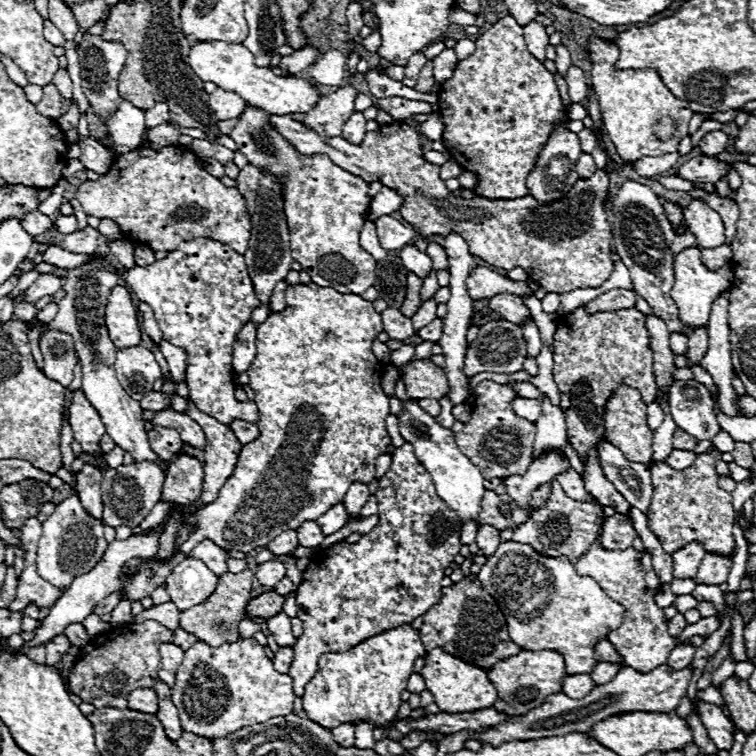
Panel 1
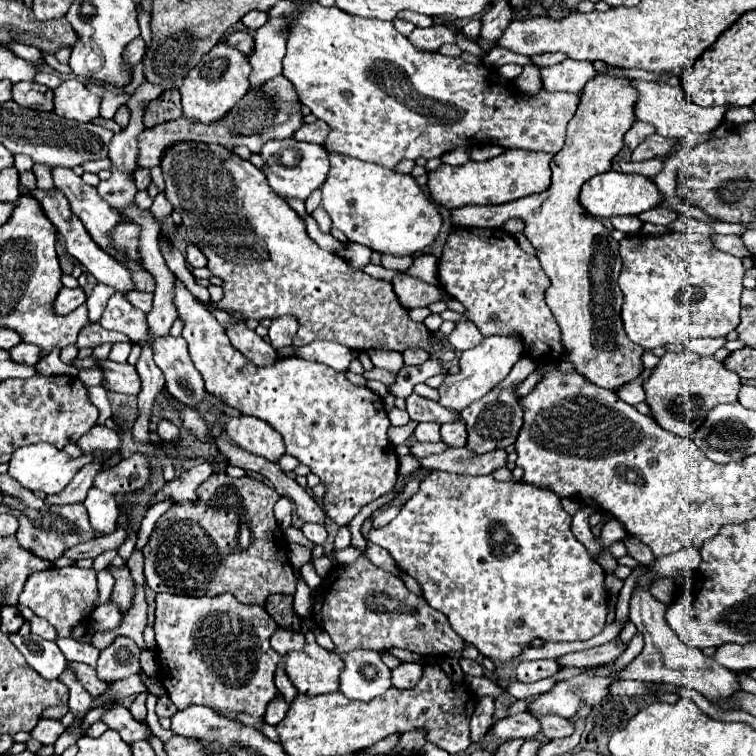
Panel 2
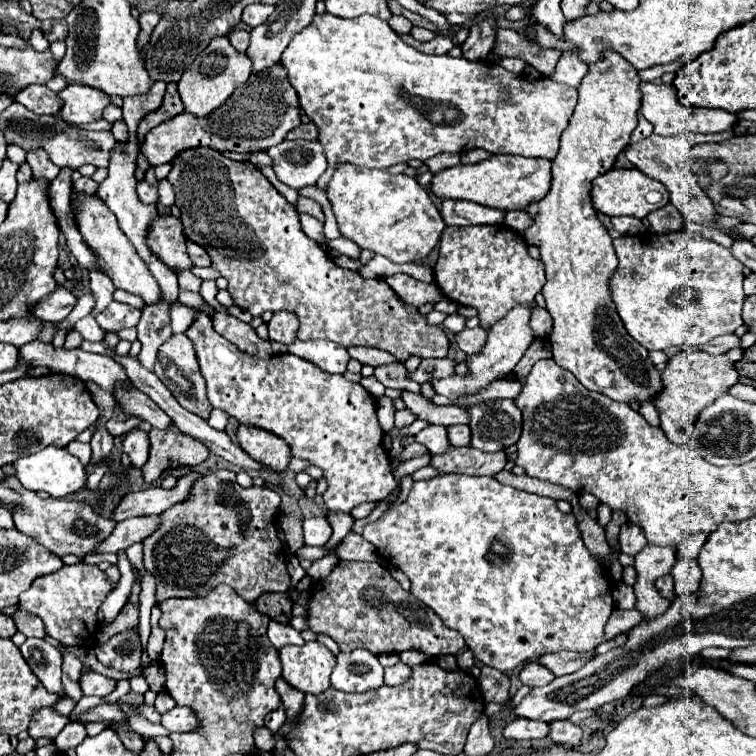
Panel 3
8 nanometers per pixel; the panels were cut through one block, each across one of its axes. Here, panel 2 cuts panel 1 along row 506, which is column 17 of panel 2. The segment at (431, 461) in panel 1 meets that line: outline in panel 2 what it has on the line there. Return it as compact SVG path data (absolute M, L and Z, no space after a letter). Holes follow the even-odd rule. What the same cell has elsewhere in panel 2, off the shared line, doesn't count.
M34 444L34 446L18 448L18 450L12 454L8 474L12 474L14 480L18 480L24 488L28 488L28 490L32 490L32 492L42 490L42 492L46 492L46 494L58 494L58 492L62 492L62 490L68 486L68 482L74 478L74 474L76 474L86 462L90 462L90 456L72 458L72 456L68 456L64 450L54 448L52 444Z

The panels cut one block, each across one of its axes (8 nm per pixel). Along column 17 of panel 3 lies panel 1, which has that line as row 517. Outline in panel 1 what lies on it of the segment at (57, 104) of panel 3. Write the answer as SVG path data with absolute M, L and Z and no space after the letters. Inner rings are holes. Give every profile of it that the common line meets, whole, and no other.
M84 464L80 472L76 472L76 492L82 502L82 506L92 514L94 518L102 518L102 498L100 498L100 480L102 472L92 466Z

